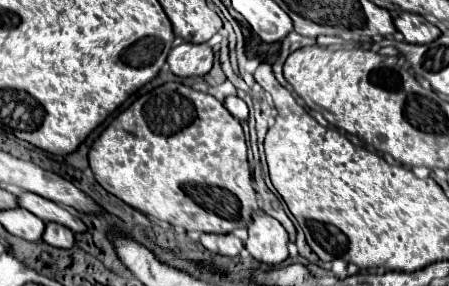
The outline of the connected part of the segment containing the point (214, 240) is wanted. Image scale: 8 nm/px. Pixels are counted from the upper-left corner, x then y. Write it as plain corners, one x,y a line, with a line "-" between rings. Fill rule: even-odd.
201,234
199,242
207,250
223,256
237,256
243,248
243,242
233,234

